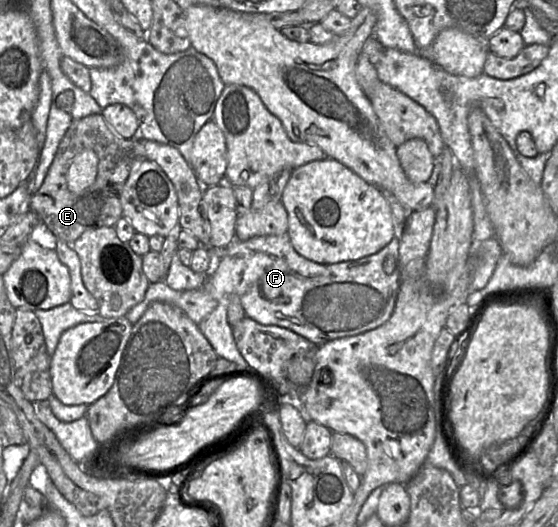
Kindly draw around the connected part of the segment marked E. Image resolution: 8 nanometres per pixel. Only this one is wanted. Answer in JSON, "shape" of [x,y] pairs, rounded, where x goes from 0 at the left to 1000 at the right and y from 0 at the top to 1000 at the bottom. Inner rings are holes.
{"shape":[[[183,214],[156,220],[133,231],[106,273],[97,304],[75,353],[54,372],[54,398],[61,400],[104,454],[133,461],[151,440],[179,431],[206,431],[220,412],[217,366],[238,315],[258,300],[258,279],[247,262],[222,264],[211,258],[192,235]],[[151,285],[167,285],[176,298],[176,326],[170,345],[145,368],[125,364],[120,353],[122,323],[133,300]]]}

